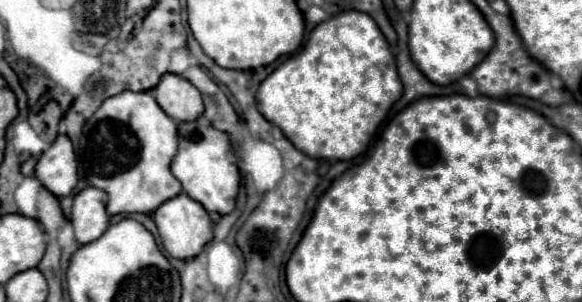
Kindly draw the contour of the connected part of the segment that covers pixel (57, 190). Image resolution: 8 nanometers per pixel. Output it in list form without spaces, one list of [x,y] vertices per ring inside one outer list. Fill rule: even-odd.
[[[58,135],[52,147],[40,157],[36,177],[56,195],[70,195],[78,181],[78,161],[68,135]]]

